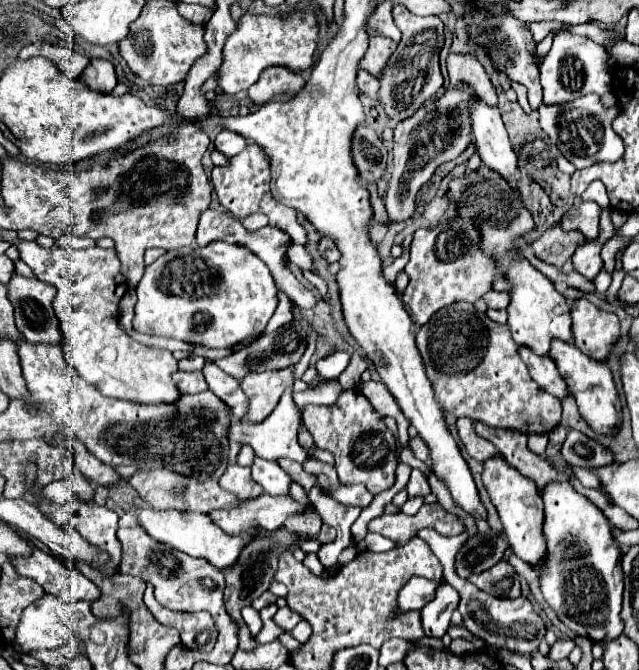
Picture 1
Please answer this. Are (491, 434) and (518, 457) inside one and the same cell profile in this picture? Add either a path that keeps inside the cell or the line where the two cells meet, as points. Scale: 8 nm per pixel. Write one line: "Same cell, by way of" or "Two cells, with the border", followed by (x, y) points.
Same cell, by way of (509, 457), (511, 460)

